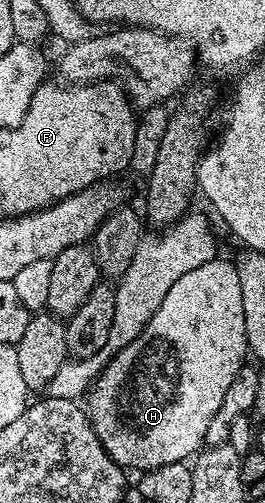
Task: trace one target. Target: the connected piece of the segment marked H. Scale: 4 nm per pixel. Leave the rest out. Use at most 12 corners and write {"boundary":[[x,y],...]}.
{"boundary":[[238,266],[180,275],[84,397],[111,459],[193,458],[248,350]]}

